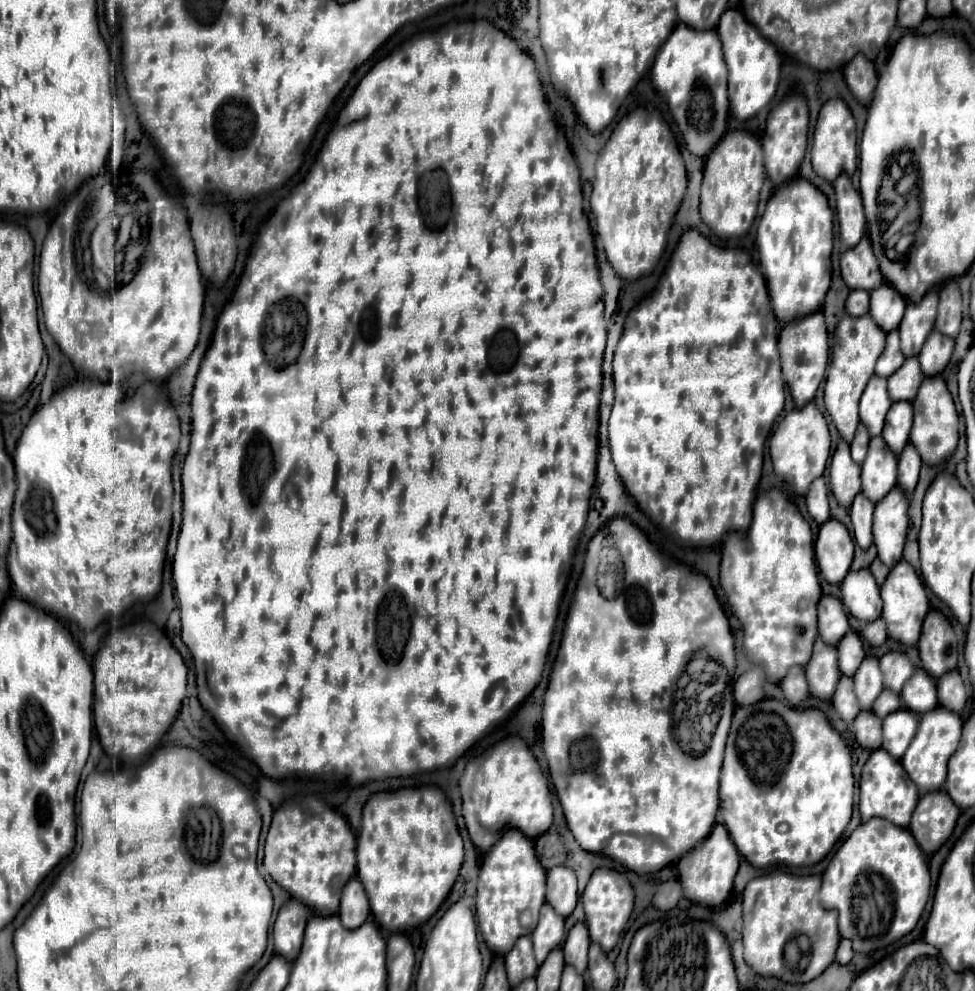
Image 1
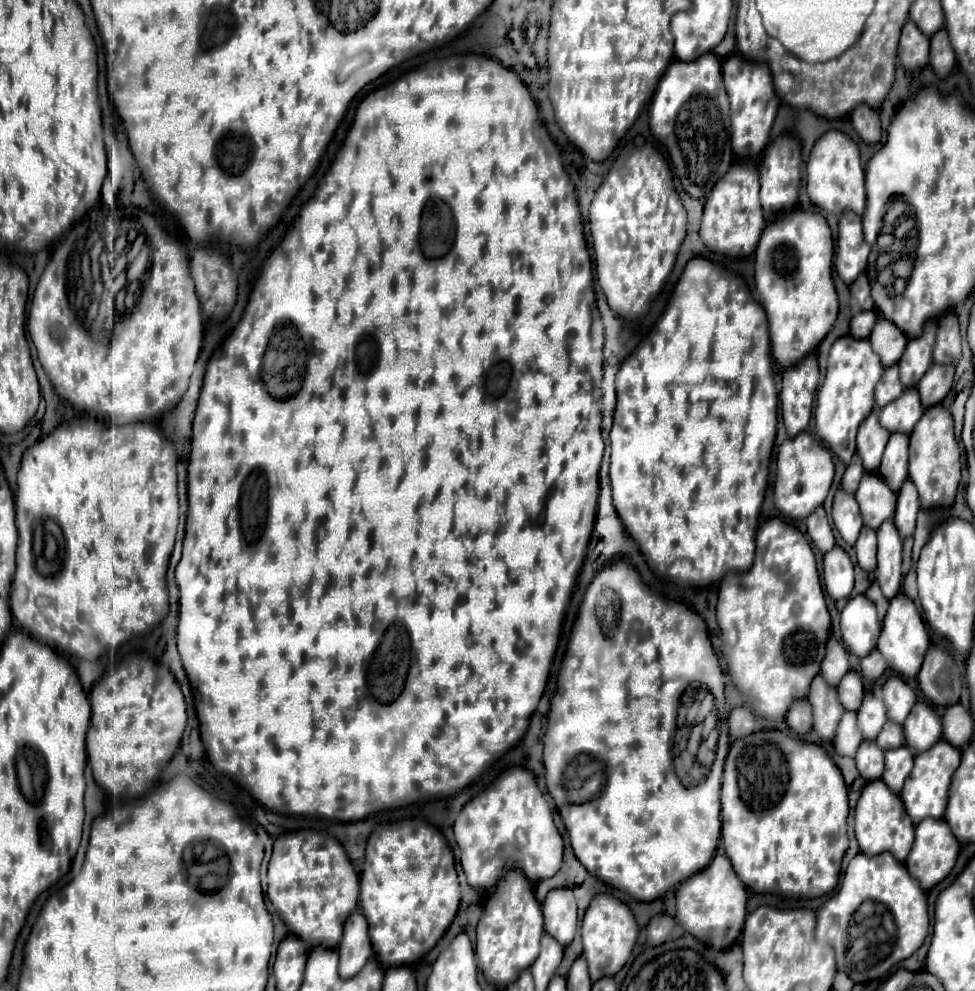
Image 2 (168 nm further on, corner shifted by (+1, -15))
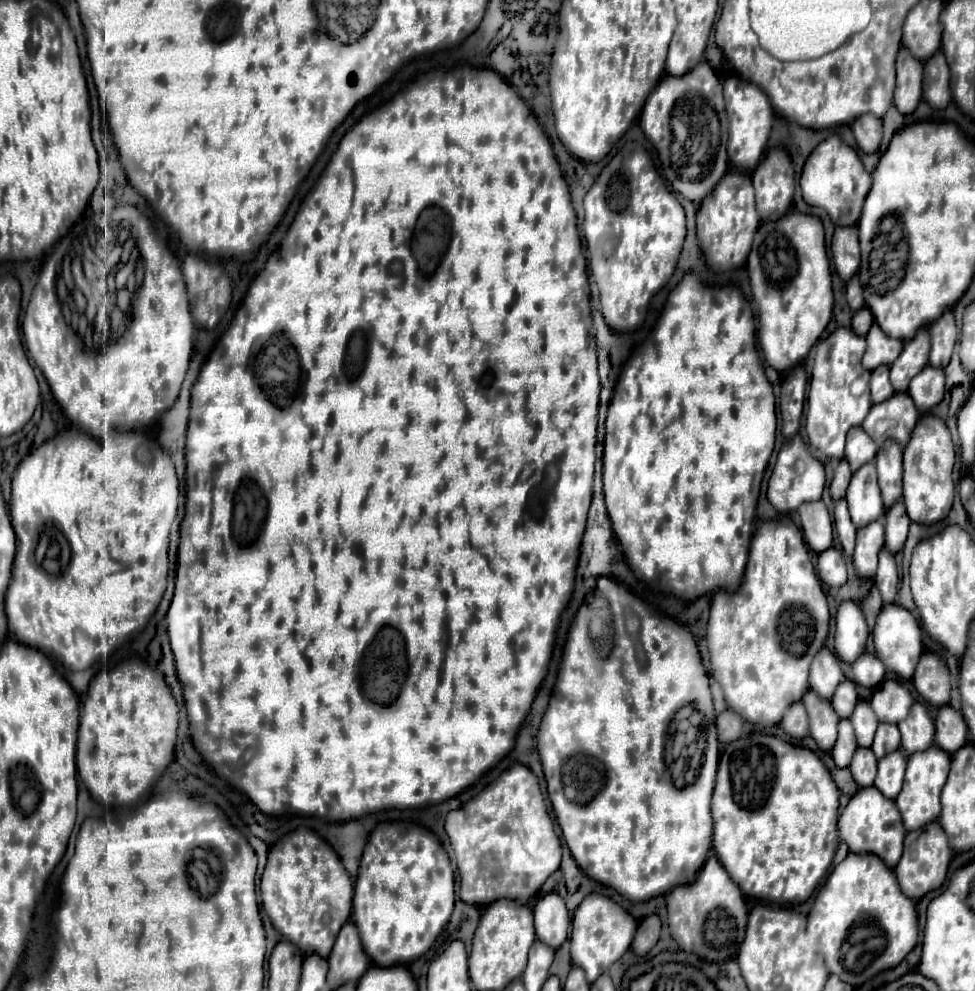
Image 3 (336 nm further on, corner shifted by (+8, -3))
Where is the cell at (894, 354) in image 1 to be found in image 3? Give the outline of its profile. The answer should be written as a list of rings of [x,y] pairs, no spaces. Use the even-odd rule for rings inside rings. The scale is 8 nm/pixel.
[[[879,366],[871,372],[871,400],[877,404],[877,402],[883,402],[887,400],[895,390],[891,388],[891,382],[889,382],[889,366]]]

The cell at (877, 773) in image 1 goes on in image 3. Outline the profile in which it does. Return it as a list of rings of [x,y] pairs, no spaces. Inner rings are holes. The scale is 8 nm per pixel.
[[[875,786],[859,788],[855,796],[849,800],[845,810],[839,816],[839,838],[849,844],[851,852],[873,852],[883,858],[883,862],[893,868],[903,852],[903,838],[905,838],[903,820],[895,802],[885,798]]]

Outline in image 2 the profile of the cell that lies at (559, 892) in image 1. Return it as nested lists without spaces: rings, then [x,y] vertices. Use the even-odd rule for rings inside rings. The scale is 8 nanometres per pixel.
[[[568,888],[552,890],[542,904],[542,912],[544,912],[546,934],[556,938],[562,946],[568,946],[574,940],[578,926],[576,900],[572,890]]]

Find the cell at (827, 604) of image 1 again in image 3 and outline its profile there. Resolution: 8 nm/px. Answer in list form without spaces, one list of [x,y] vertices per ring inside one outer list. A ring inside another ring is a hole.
[[[823,646],[813,664],[811,664],[811,674],[809,674],[809,684],[811,690],[815,690],[821,698],[831,698],[835,688],[845,680],[839,658],[835,656],[835,652],[827,646]]]

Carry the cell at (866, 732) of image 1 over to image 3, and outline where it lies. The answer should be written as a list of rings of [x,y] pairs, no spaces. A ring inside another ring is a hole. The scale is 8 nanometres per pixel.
[[[857,748],[855,756],[849,764],[849,770],[861,788],[871,786],[875,780],[875,774],[877,774],[877,758],[871,752],[871,748]]]

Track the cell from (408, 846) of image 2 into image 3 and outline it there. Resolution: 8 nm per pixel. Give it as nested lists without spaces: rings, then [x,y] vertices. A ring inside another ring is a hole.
[[[391,826],[375,830],[369,836],[369,842],[363,850],[359,874],[355,880],[355,896],[353,896],[353,912],[351,920],[359,928],[359,936],[363,948],[373,964],[377,966],[393,966],[393,964],[407,964],[423,956],[439,932],[449,922],[455,904],[455,890],[453,890],[453,868],[449,862],[447,852],[443,850],[439,838],[427,830],[425,826]]]

